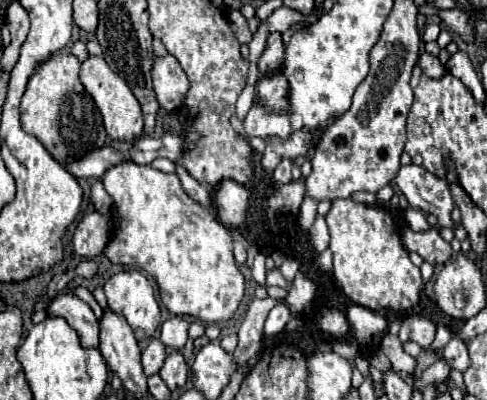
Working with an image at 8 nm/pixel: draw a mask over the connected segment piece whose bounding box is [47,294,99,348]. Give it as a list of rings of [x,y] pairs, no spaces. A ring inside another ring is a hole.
[[[63,294],[55,298],[49,308],[49,316],[61,316],[67,320],[67,324],[79,334],[81,344],[85,348],[93,348],[99,342],[99,324],[93,314],[93,310],[77,296],[73,294]]]

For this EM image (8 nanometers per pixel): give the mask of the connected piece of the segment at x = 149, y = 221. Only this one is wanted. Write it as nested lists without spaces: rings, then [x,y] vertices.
[[[125,160],[105,172],[103,184],[115,202],[113,236],[103,254],[113,264],[131,264],[133,268],[143,268],[149,272],[157,280],[161,300],[171,314],[189,314],[205,320],[207,324],[229,320],[239,308],[245,290],[245,280],[233,258],[233,240],[229,228],[225,228],[225,224],[219,222],[211,210],[203,208],[185,194],[177,174],[165,174],[151,166]]]

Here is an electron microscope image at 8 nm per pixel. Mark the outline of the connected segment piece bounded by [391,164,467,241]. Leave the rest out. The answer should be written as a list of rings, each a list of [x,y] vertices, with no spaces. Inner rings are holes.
[[[407,164],[399,168],[391,184],[407,196],[413,208],[421,208],[421,212],[425,214],[435,214],[439,227],[451,228],[454,236],[460,241],[467,238],[463,225],[455,224],[450,217],[455,202],[445,180],[433,176],[421,166]]]

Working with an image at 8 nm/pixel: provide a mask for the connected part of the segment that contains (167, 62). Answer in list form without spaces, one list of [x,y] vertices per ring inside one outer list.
[[[171,54],[155,56],[151,76],[153,76],[157,102],[161,104],[161,108],[165,110],[179,108],[185,92],[189,90],[189,82],[181,64]]]

